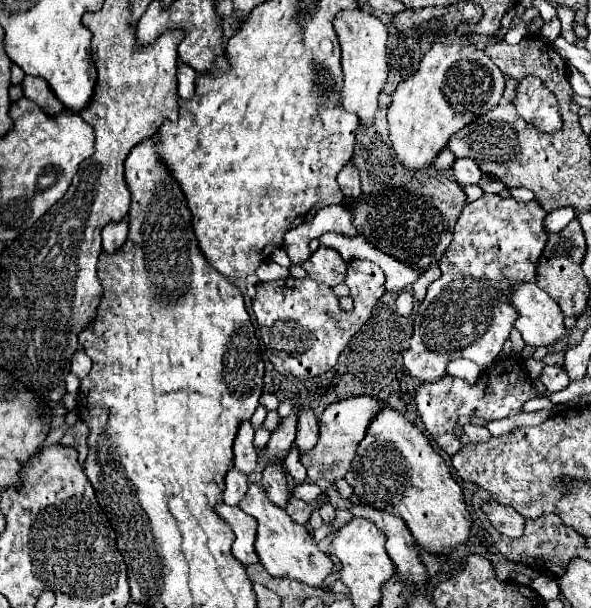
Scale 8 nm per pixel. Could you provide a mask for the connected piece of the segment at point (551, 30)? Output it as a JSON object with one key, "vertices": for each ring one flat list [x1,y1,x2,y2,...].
{"vertices":[[554,18,550,24,542,26,542,38,544,40,554,42,558,36,560,36,560,22,558,22,558,18]]}

